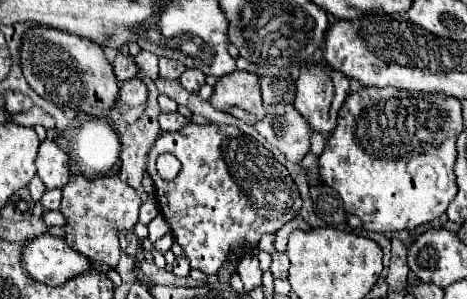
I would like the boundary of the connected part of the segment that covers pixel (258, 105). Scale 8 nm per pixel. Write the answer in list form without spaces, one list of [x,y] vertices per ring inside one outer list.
[[[234,71],[218,79],[210,103],[214,109],[230,113],[248,125],[256,125],[264,117],[258,77],[248,71]]]

